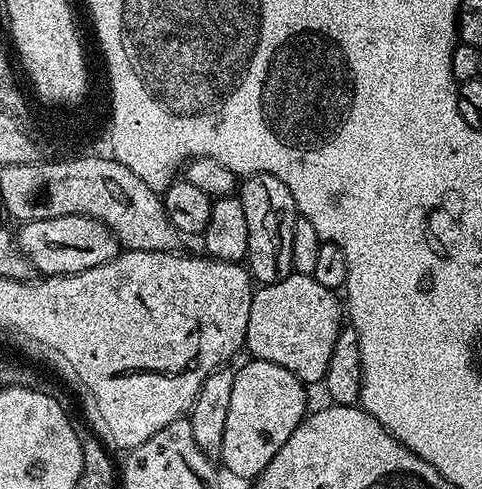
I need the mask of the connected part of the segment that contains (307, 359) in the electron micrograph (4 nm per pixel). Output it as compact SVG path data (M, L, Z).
M293 274L287 276L282 282L277 284L266 284L260 287L257 287L252 294L252 301L250 302L250 322L246 326L246 338L244 343L246 345L247 351L252 351L251 355L257 360L265 360L266 362L274 362L278 366L282 366L286 370L290 370L290 374L294 374L300 379L306 386L313 386L312 384L319 385L324 379L326 370L330 366L330 354L334 354L334 342L338 342L338 334L342 327L342 321L340 321L340 316L342 320L342 300L340 300L335 291L326 286L319 284L316 279L312 276L302 276L299 274Z

